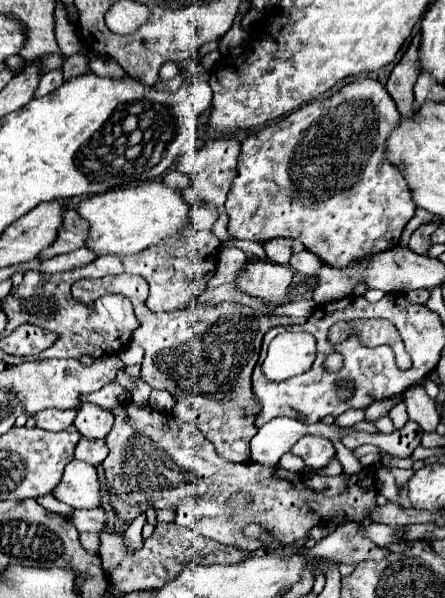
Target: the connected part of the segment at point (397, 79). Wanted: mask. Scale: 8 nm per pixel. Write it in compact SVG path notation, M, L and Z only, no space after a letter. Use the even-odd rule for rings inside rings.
M420 35L412 39L410 47L406 49L398 65L392 69L386 83L386 91L394 99L400 115L406 119L412 117L412 101L414 101L412 87L418 79L418 45L420 45Z

